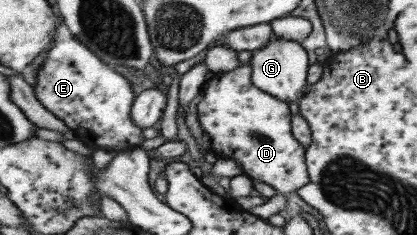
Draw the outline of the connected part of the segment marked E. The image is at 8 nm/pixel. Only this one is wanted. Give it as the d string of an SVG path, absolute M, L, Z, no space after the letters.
M62 21L56 32L58 35L56 35L54 44L36 69L36 84L33 88L35 98L53 117L62 120L67 129L76 135L75 139L88 148L130 151L138 147L143 142L143 129L137 127L130 118L130 107L134 95L128 80L98 59L92 51L84 47L84 44L74 39Z

